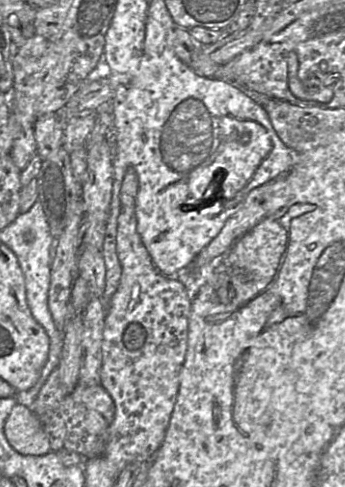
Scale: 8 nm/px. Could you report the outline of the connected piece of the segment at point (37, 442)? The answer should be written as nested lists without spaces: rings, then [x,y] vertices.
[[[16,404],[4,423],[10,446],[21,455],[45,455],[50,451],[48,435],[37,416],[27,407]]]

